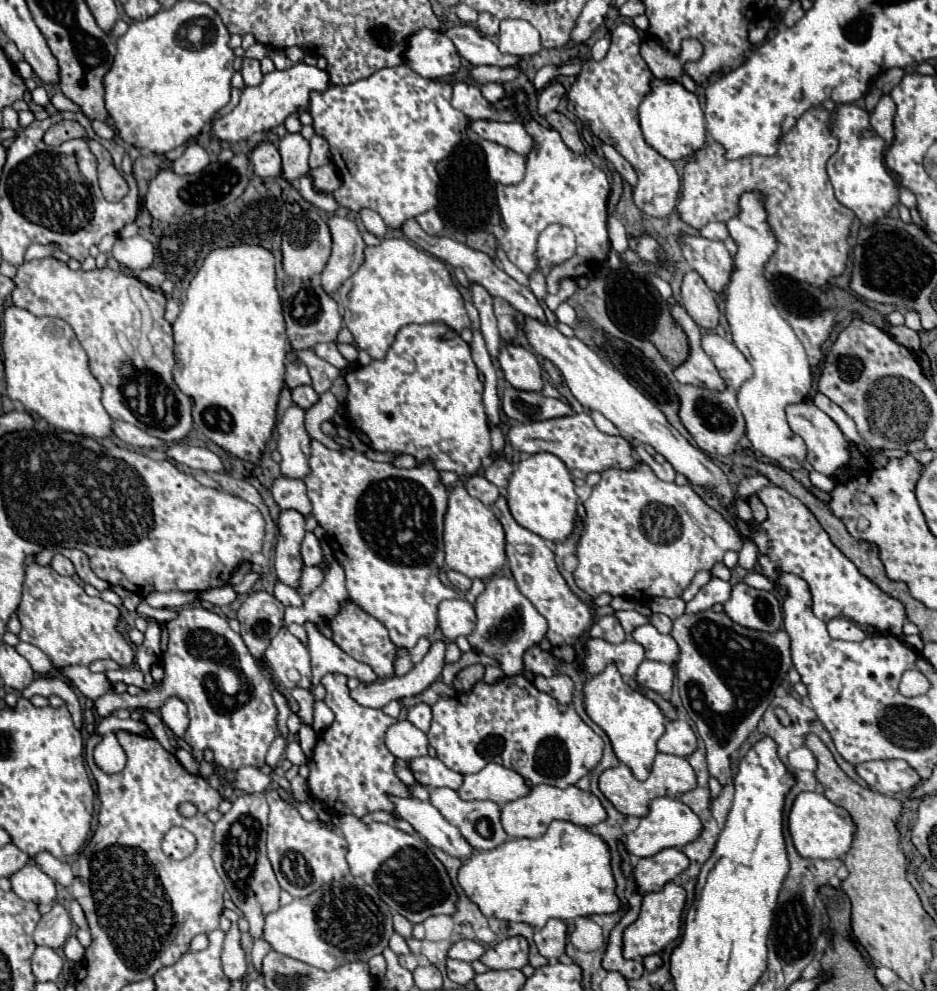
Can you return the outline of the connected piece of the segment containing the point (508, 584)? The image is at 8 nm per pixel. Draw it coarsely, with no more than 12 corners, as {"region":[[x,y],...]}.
{"region":[[491,577],[475,601],[471,647],[505,675],[549,631],[511,577]]}

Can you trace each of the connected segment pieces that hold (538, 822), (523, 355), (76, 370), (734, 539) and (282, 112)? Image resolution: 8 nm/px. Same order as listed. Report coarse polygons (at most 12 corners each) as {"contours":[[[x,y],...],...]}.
{"contours":[[[535,785],[501,807],[509,837],[537,839],[555,819],[605,821],[599,799],[575,785]],[[505,343],[499,363],[515,389],[543,389],[539,361],[529,349]],[[3,311],[7,395],[103,439],[111,417],[69,323]],[[607,469],[575,583],[641,605],[739,551],[691,485]],[[301,61],[243,89],[213,123],[221,141],[273,131],[309,109],[329,73]]]}

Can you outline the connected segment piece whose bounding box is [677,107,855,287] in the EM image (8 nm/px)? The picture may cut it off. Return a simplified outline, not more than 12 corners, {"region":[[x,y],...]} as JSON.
{"region":[[809,109],[773,157],[711,141],[685,165],[695,229],[767,197],[767,273],[823,287],[847,269],[855,213],[827,175],[839,141]]}

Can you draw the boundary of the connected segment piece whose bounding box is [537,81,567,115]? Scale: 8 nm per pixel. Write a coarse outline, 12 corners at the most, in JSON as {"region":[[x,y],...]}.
{"region":[[549,83],[539,95],[539,113],[555,111],[565,97],[561,83]]}

